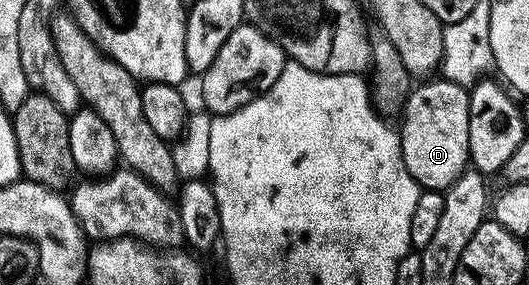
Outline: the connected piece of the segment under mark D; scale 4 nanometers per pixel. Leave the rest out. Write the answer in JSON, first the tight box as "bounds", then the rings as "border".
{"bounds":[399,80,470,190],"border":[[[425,80],[414,85],[409,91],[409,99],[405,101],[403,117],[400,119],[399,133],[401,136],[401,151],[403,152],[403,164],[407,164],[407,172],[426,190],[448,190],[459,176],[464,174],[470,165],[469,160],[469,90],[454,82],[444,80]]]}

